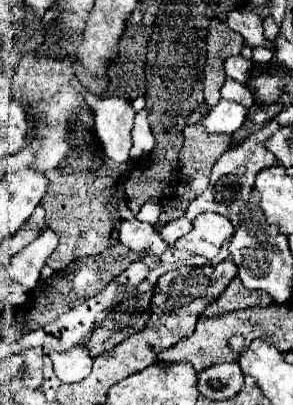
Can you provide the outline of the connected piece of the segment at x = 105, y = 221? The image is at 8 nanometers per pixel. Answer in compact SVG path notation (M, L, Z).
M102 158L98 168L90 172L64 174L60 170L52 170L46 172L46 178L48 178L48 188L44 198L40 200L40 206L44 206L46 210L48 226L60 236L56 250L46 262L52 270L56 272L64 270L68 264L72 264L76 258L82 256L102 254L106 248L118 242L120 220L116 220L108 210L108 200L112 196L124 198L124 180L126 180L124 166L114 164L108 158Z

